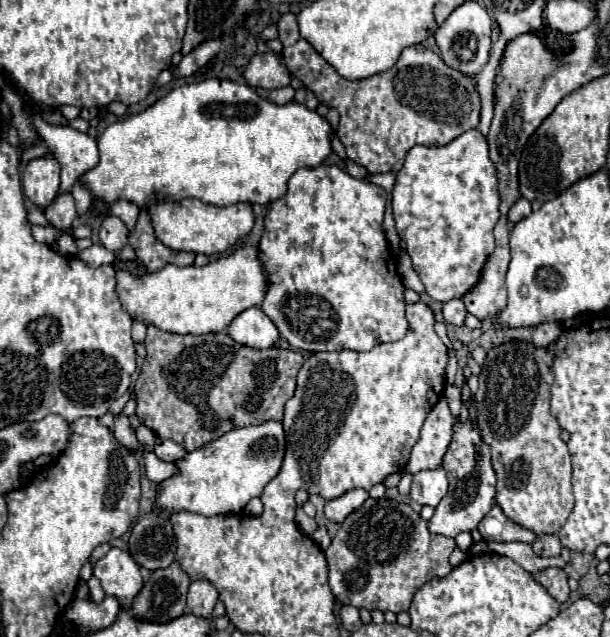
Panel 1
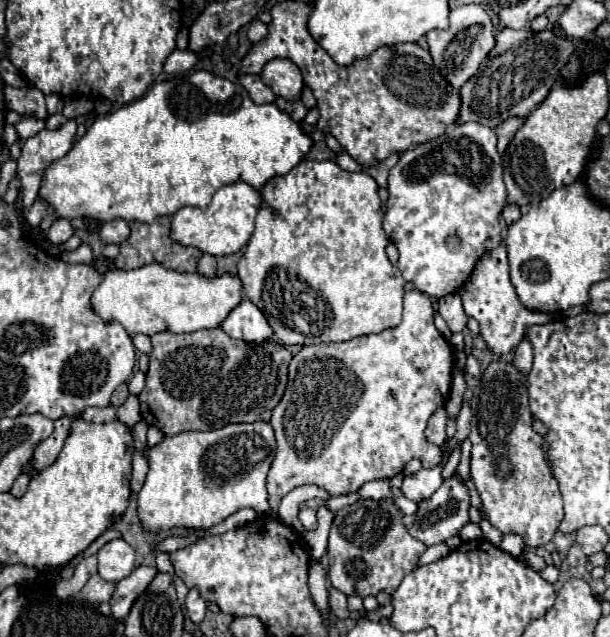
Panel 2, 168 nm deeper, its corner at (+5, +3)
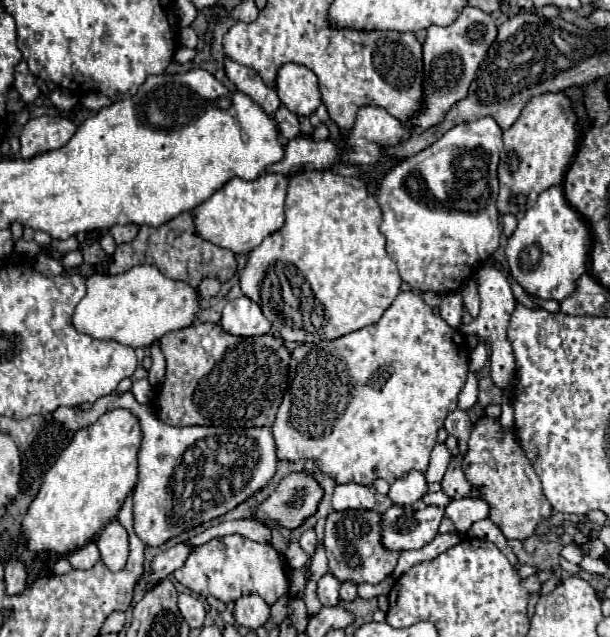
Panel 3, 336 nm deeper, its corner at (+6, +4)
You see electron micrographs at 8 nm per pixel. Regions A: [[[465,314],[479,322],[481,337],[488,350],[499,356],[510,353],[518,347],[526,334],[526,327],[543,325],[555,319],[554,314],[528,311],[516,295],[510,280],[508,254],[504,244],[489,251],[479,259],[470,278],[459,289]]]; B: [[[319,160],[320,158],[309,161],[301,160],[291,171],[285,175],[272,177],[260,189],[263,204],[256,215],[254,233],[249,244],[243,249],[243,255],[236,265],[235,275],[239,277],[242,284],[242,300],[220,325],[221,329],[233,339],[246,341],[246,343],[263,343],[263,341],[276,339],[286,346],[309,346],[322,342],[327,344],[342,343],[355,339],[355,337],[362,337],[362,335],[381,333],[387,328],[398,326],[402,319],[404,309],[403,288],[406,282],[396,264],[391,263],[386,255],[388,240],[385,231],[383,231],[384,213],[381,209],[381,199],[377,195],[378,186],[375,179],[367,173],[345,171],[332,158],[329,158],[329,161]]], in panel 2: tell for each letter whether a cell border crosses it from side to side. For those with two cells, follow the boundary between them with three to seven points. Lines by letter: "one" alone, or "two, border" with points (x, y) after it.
A: one
B: two, border (242, 298), (248, 298), (258, 308), (271, 328), (273, 338)

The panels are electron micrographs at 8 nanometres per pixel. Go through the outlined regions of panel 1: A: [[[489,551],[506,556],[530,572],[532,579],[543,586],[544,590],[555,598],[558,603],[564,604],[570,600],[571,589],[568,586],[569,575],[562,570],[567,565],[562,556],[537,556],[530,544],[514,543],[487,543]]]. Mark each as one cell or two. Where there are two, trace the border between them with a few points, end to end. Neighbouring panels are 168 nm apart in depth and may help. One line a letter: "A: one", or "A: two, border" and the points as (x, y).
A: two, border (561, 568), (548, 566), (530, 572)

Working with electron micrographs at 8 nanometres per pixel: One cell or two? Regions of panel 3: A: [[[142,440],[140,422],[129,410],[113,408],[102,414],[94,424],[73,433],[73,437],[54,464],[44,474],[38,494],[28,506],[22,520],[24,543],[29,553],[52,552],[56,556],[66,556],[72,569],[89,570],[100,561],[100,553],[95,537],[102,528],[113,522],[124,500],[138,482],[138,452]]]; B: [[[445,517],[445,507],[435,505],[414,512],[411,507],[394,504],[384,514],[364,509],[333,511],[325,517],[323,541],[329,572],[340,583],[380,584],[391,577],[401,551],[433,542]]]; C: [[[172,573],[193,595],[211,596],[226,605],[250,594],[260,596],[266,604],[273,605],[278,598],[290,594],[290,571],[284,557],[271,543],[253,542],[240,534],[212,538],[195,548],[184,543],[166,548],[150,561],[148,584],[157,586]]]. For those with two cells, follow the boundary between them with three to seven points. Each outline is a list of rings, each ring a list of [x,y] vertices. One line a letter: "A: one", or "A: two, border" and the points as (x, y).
A: two, border (94, 541), (88, 541), (66, 556)
B: two, border (383, 514), (381, 541), (390, 549), (398, 549), (400, 551)
C: two, border (193, 548), (185, 557), (183, 563), (173, 573)

